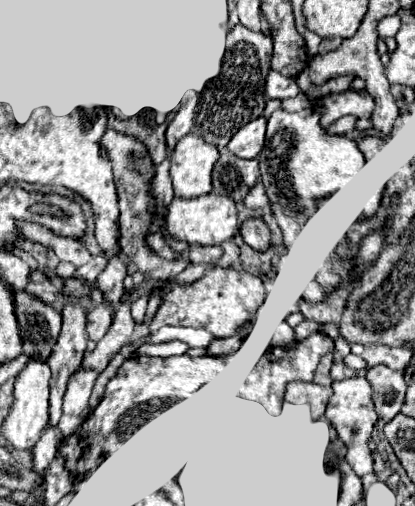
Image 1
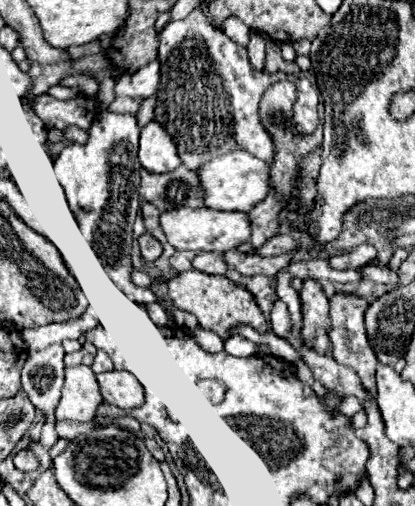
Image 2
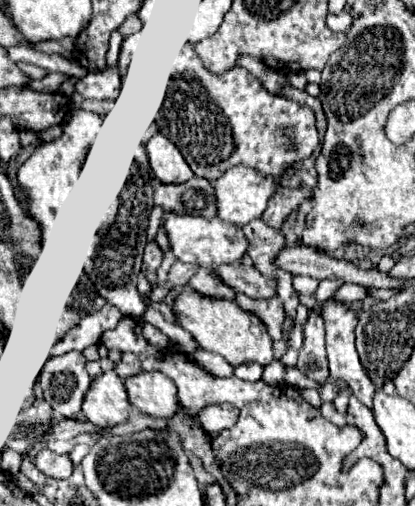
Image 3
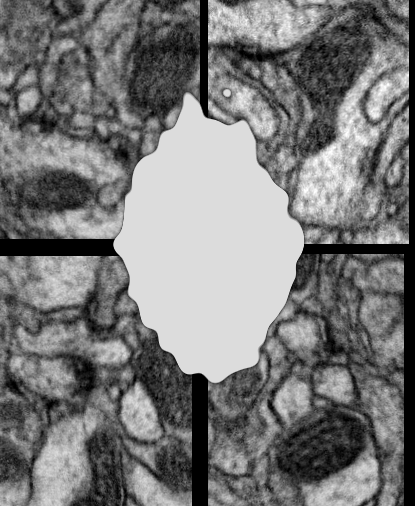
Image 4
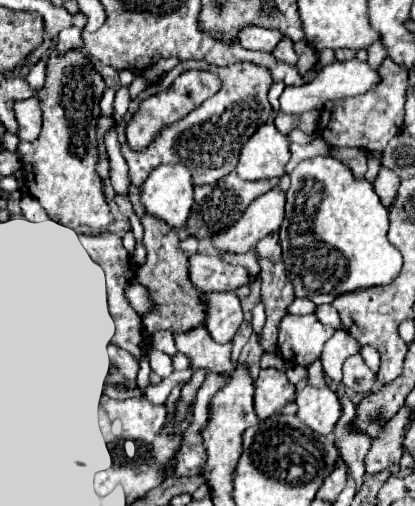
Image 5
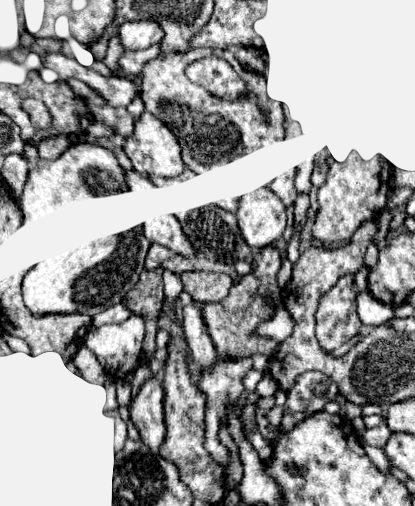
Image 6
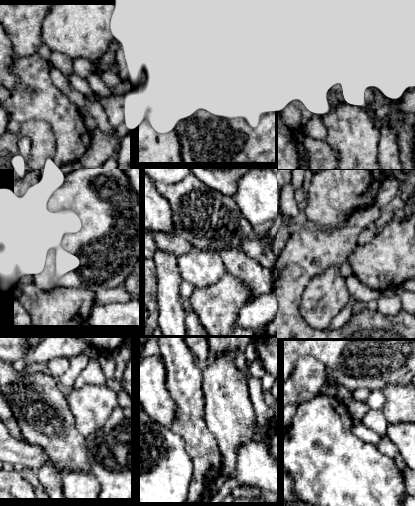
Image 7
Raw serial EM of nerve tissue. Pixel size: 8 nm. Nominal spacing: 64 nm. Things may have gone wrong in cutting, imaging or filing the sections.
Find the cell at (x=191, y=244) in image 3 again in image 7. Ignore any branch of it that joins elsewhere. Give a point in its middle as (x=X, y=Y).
(x=150, y=210)

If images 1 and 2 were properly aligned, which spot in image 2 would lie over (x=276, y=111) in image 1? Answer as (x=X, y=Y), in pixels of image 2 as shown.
(x=137, y=112)

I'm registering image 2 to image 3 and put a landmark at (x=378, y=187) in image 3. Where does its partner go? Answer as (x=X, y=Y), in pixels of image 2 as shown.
(x=384, y=173)

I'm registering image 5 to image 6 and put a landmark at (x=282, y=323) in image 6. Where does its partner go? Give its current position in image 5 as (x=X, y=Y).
(x=143, y=300)

